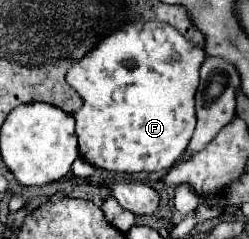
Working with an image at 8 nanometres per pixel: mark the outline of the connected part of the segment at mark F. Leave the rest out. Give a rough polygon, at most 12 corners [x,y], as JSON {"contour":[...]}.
{"contour":[[133,20],[65,80],[81,158],[169,168],[195,130],[207,58]]}

